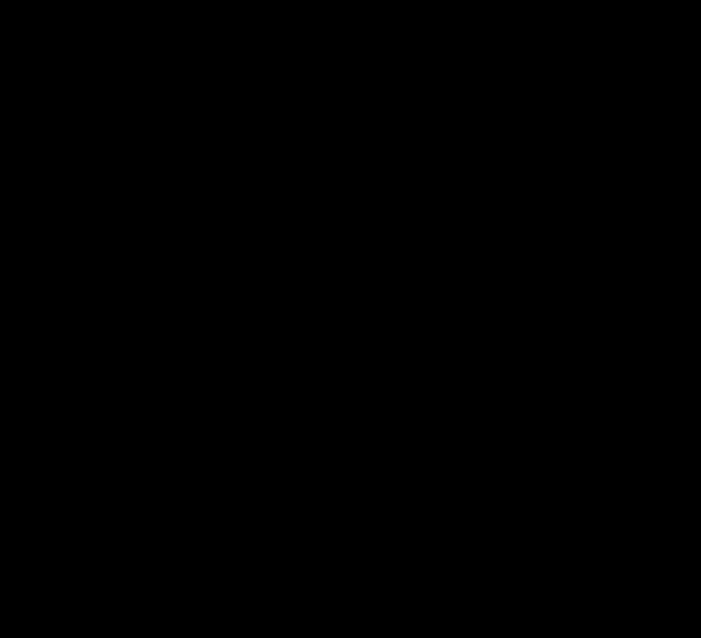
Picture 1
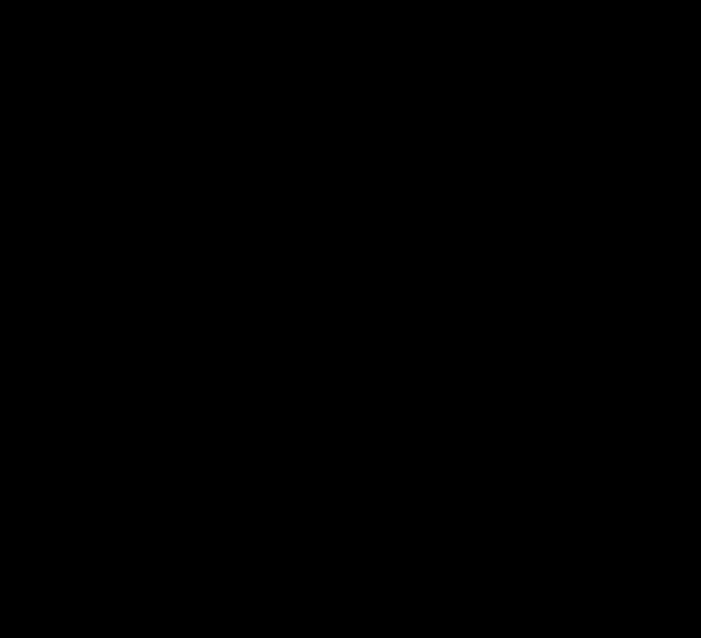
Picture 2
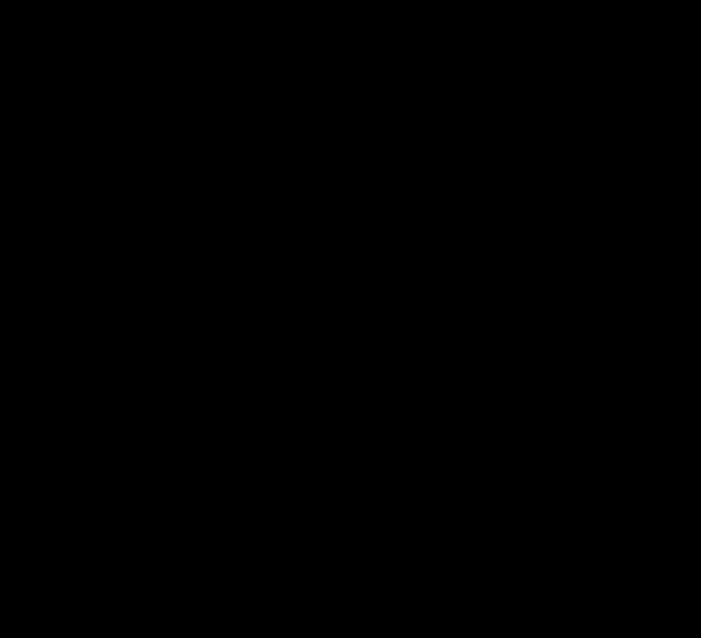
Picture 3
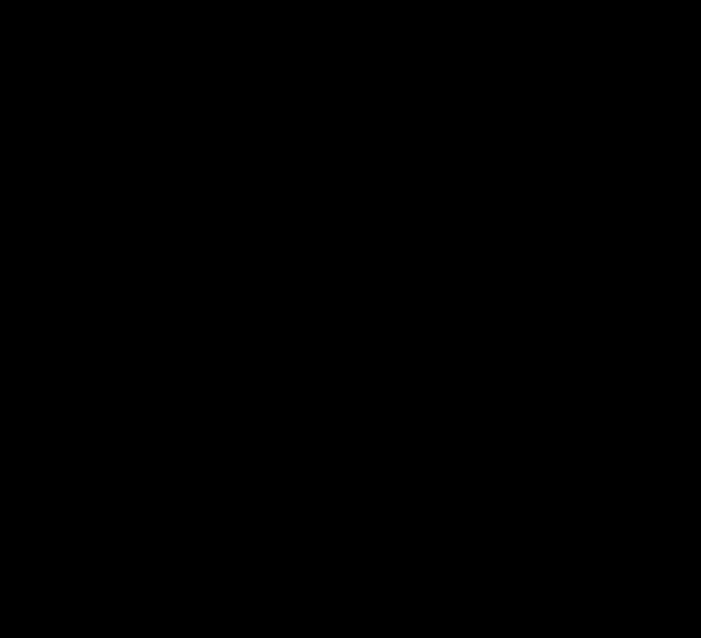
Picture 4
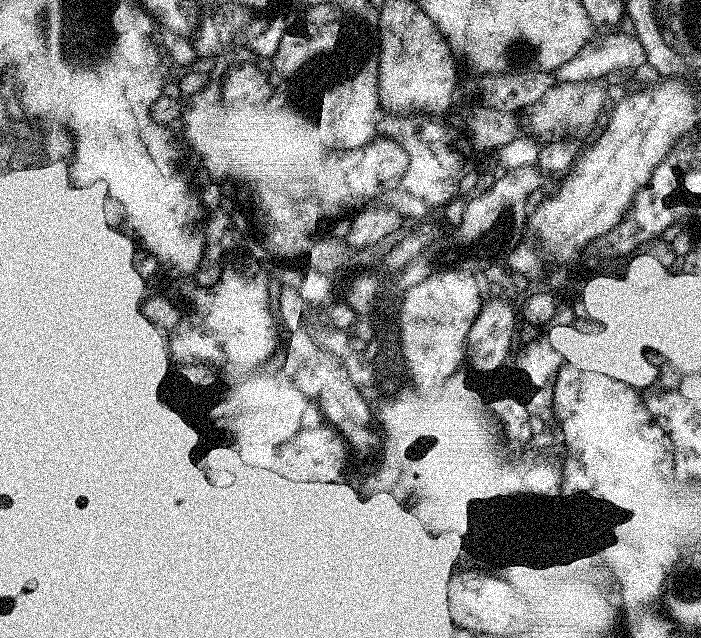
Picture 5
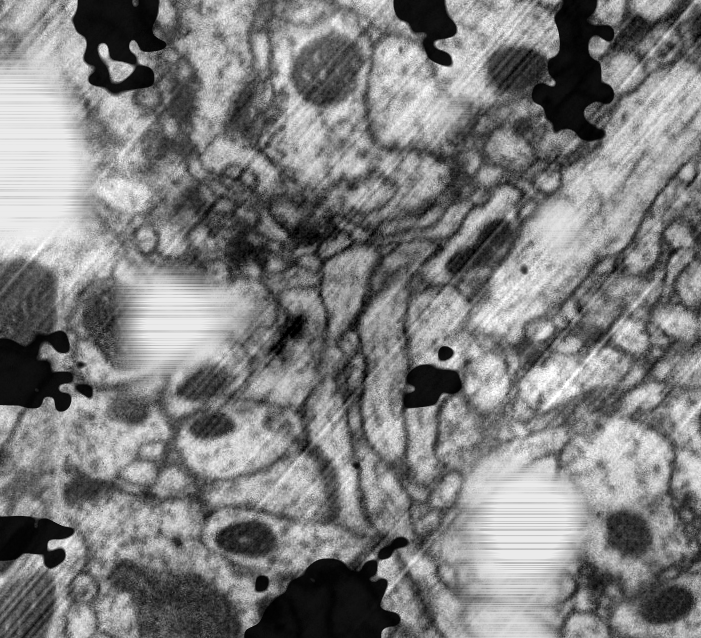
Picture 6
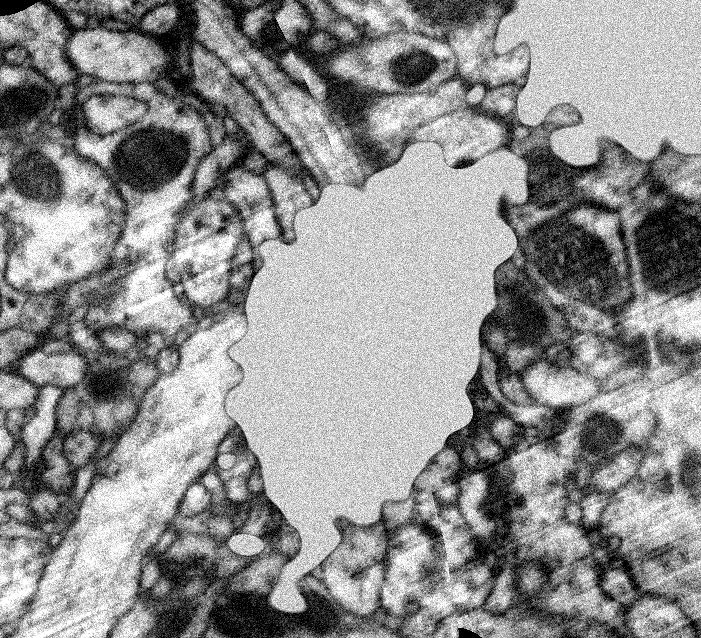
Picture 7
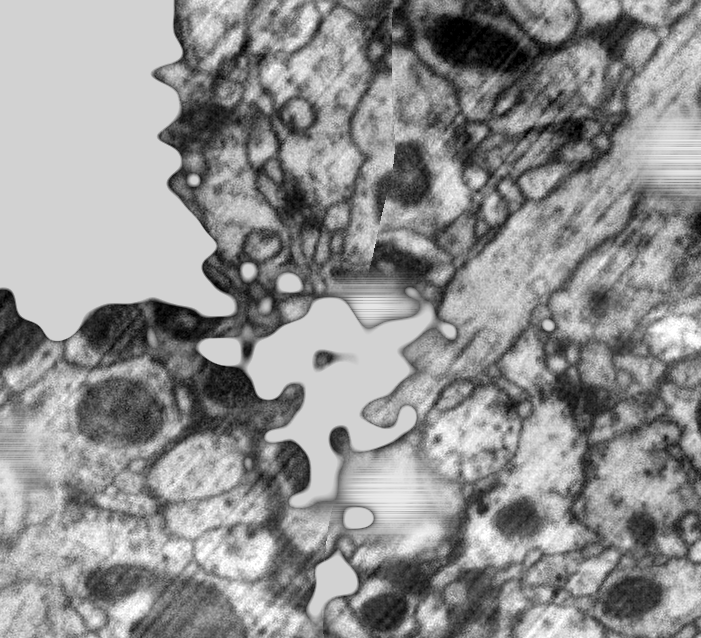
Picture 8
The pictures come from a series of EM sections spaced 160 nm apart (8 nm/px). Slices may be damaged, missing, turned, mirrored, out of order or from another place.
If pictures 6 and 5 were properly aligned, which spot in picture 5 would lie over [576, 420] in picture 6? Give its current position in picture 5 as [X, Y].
[579, 402]

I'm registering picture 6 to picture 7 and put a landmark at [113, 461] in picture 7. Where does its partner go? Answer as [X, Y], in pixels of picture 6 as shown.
[612, 243]

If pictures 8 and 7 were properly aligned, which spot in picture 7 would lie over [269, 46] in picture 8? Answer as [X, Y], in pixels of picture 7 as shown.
[476, 566]

